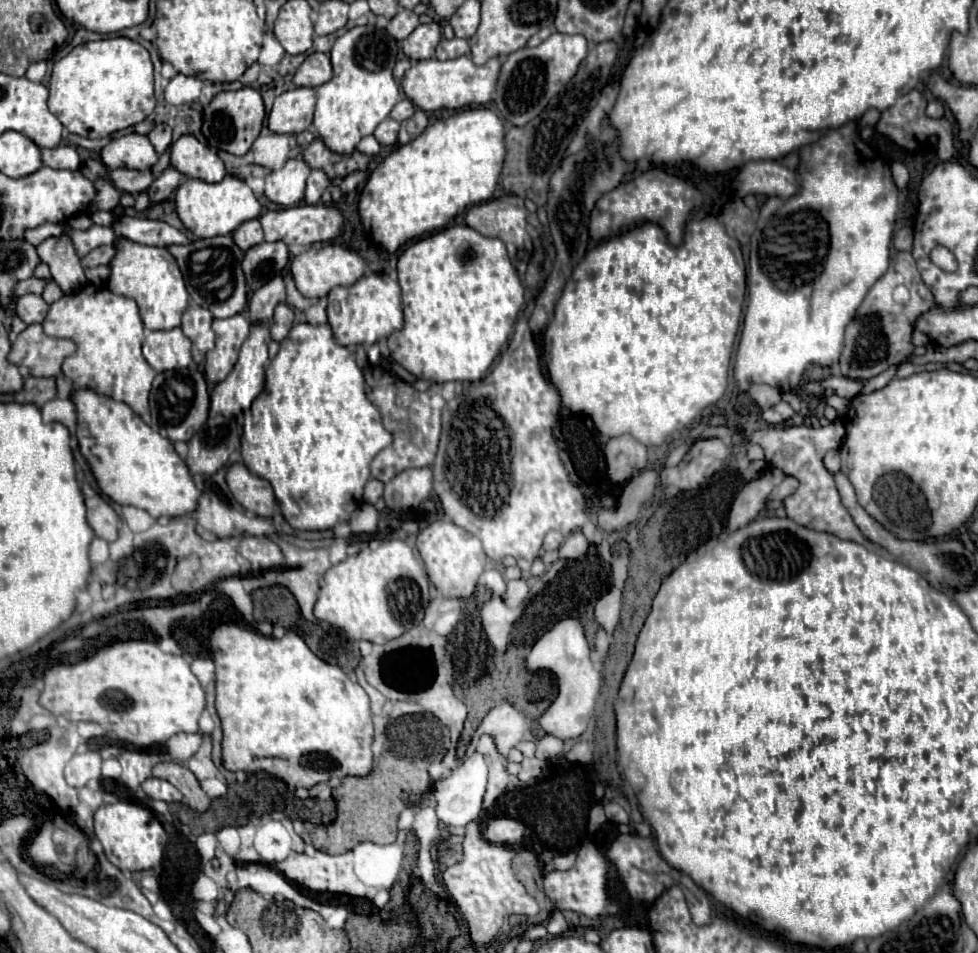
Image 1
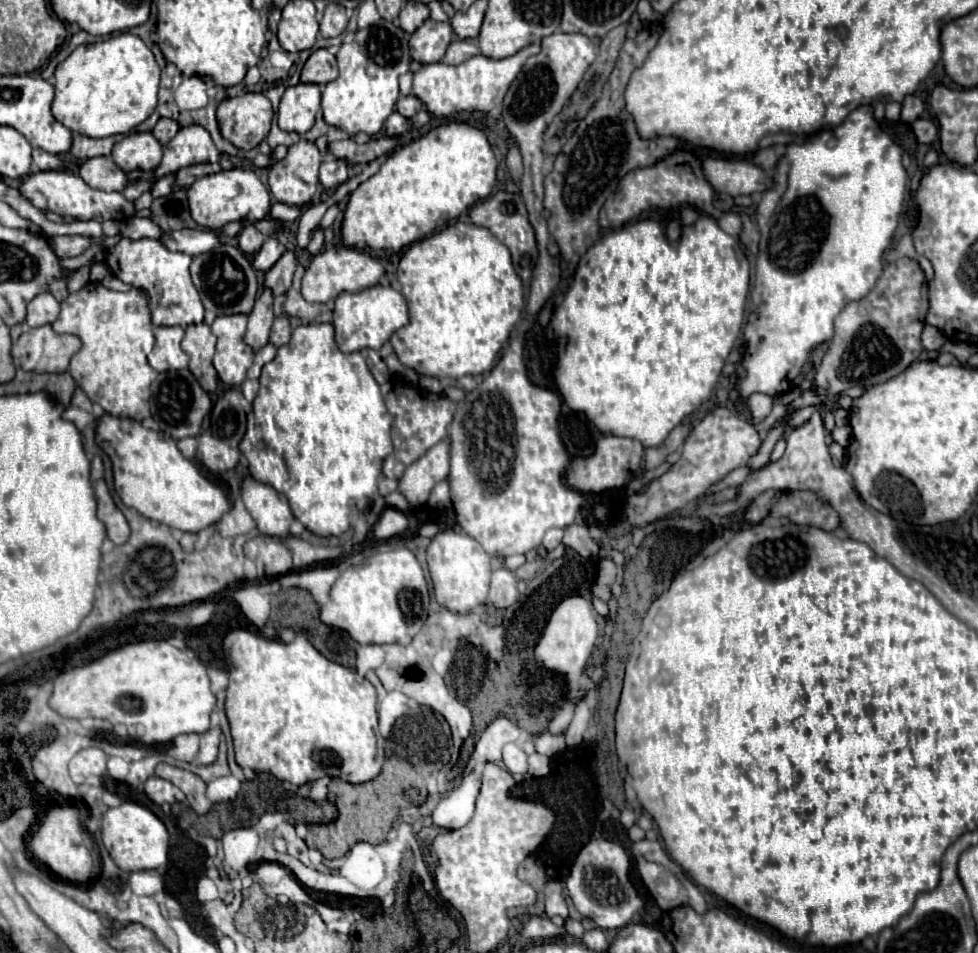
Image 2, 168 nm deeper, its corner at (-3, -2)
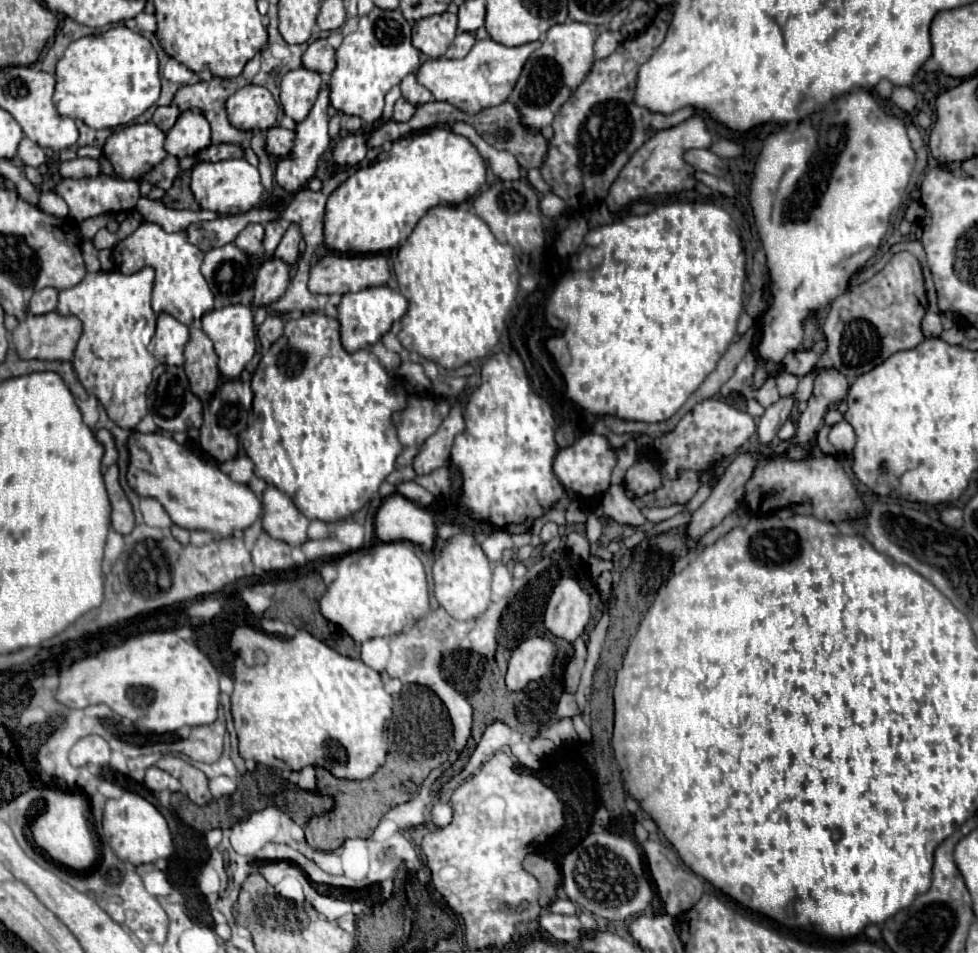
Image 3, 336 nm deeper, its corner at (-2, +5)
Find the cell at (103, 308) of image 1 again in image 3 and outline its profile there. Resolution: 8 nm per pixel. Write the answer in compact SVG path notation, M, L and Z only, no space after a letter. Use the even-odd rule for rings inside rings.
M143 267L137 273L123 275L119 271L95 271L87 273L83 281L71 289L59 291L59 315L75 315L83 323L83 335L77 343L73 355L75 373L89 395L95 395L101 405L107 409L109 417L123 429L133 431L137 423L147 415L145 391L151 383L151 373L157 367L157 361L147 351L147 345L155 333L155 313L151 309L151 289L153 289L155 271L151 267Z

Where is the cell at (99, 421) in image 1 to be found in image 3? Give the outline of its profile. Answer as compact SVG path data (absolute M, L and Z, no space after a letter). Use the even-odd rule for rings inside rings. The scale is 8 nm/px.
M133 433L129 439L129 453L129 487L141 497L159 499L171 521L183 529L231 537L235 531L245 531L251 527L263 515L263 503L249 485L235 483L219 467L209 465L171 437L157 433Z

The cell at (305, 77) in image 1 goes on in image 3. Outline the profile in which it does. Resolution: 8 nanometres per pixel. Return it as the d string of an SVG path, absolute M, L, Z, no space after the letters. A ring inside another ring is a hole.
M313 41L303 53L303 67L317 73L331 73L335 69L335 49L325 41Z

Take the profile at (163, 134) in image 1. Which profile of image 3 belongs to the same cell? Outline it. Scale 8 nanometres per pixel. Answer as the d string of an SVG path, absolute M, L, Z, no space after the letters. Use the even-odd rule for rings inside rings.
M167 105L167 107L157 107L155 109L155 113L153 113L153 123L161 129L161 131L169 131L173 125L175 125L175 121L177 121L177 117L179 117L179 107L177 105Z

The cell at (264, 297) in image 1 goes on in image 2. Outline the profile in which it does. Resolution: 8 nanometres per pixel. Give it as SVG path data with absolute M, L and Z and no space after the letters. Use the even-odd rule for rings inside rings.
M286 252L286 254L266 272L264 286L270 288L274 296L284 294L284 292L290 288L290 284L292 284L294 268L296 268L296 258L294 258L292 252Z

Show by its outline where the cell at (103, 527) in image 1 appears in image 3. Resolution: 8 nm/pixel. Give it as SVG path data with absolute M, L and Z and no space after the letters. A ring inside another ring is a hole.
M111 465L105 471L105 485L107 485L109 501L113 505L113 513L111 513L113 529L117 533L121 533L121 535L127 535L135 527L135 515L133 515L129 499L125 497L123 487L119 485L119 467L117 465Z

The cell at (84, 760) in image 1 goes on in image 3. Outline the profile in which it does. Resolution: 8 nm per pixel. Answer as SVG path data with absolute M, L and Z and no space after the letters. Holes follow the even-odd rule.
M87 735L81 741L77 741L69 751L69 761L75 767L93 763L93 765L107 765L111 757L111 749L105 739L99 735Z

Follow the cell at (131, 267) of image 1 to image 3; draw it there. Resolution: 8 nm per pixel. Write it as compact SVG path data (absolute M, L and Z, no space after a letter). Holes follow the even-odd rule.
M141 223L135 233L117 243L117 247L113 249L113 259L115 267L125 275L143 269L145 265L155 269L153 311L157 315L169 313L183 325L191 325L195 319L201 319L201 315L209 313L215 305L213 291L199 271L203 253L199 247L187 241L187 231L165 233L157 223Z

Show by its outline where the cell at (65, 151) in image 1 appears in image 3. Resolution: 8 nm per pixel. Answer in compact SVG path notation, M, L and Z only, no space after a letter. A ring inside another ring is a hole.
M27 137L21 139L19 149L17 149L17 157L23 161L23 165L31 165L31 167L39 167L45 161L43 149Z

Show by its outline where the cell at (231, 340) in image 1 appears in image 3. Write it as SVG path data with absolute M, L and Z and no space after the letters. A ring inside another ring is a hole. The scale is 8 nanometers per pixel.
M227 305L223 309L215 309L203 315L203 331L213 341L215 353L219 357L219 371L221 375L229 379L237 379L245 365L255 355L257 337L255 337L255 325L253 325L253 313L245 305Z

